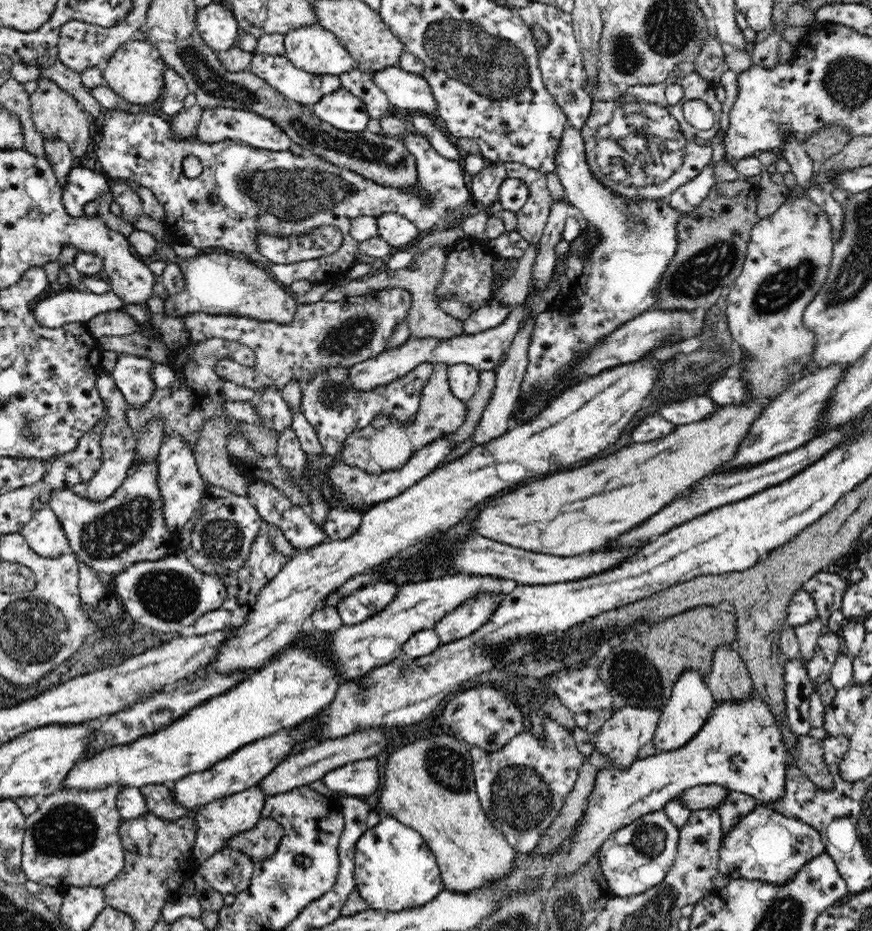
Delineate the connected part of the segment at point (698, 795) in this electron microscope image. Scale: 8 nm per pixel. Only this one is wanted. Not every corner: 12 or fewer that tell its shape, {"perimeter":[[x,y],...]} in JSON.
{"perimeter":[[716,784],[688,788],[678,796],[690,811],[718,809],[729,790]]}

